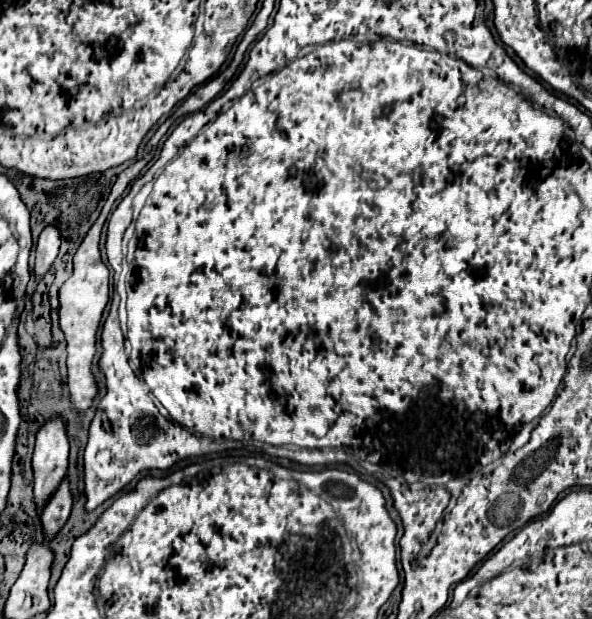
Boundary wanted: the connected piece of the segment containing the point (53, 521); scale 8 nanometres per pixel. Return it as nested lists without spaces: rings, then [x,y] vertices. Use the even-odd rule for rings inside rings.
[[[65,475],[61,485],[49,497],[49,501],[45,503],[43,513],[41,513],[41,521],[43,521],[43,529],[45,529],[45,539],[53,539],[59,533],[59,529],[69,519],[71,509],[73,509],[73,495],[71,495],[69,477]]]

